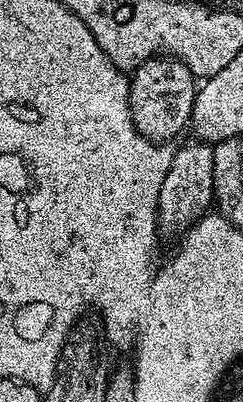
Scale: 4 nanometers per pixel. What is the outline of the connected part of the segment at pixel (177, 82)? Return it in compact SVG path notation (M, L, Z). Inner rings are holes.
M155 55L154 58L146 60L138 65L135 71L131 72L128 84L128 104L130 105L130 117L142 133L142 137L153 139L155 143L168 143L179 133L180 130L189 126L194 101L198 90L197 76L190 73L190 69L180 59L173 55Z

